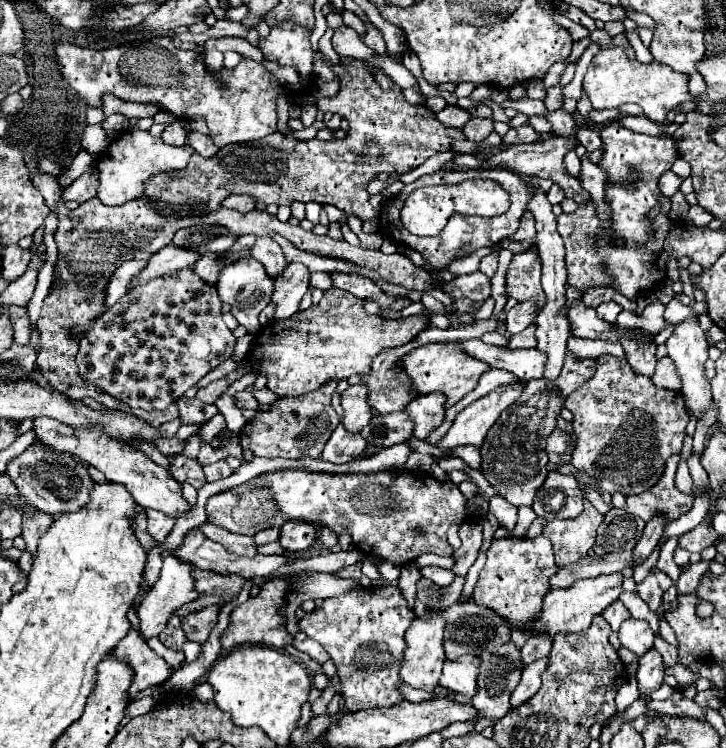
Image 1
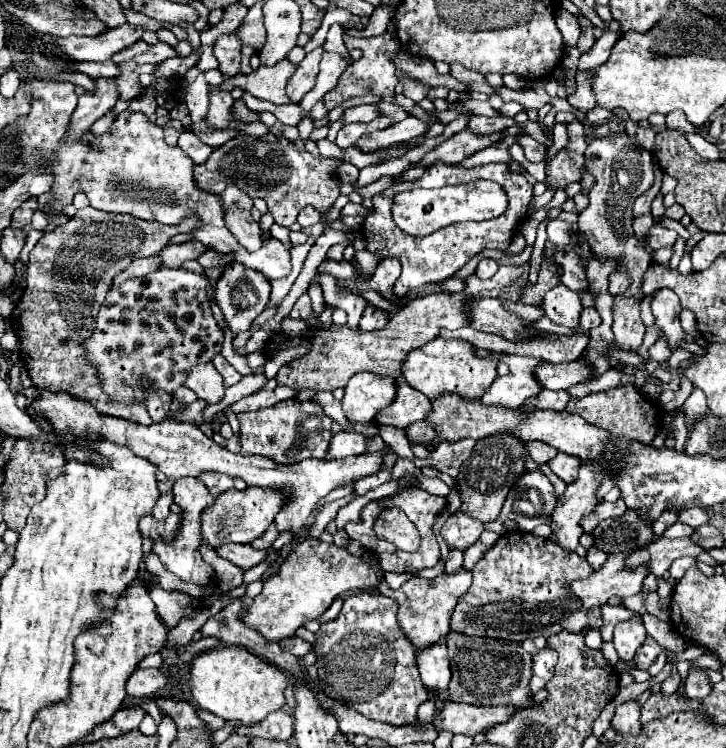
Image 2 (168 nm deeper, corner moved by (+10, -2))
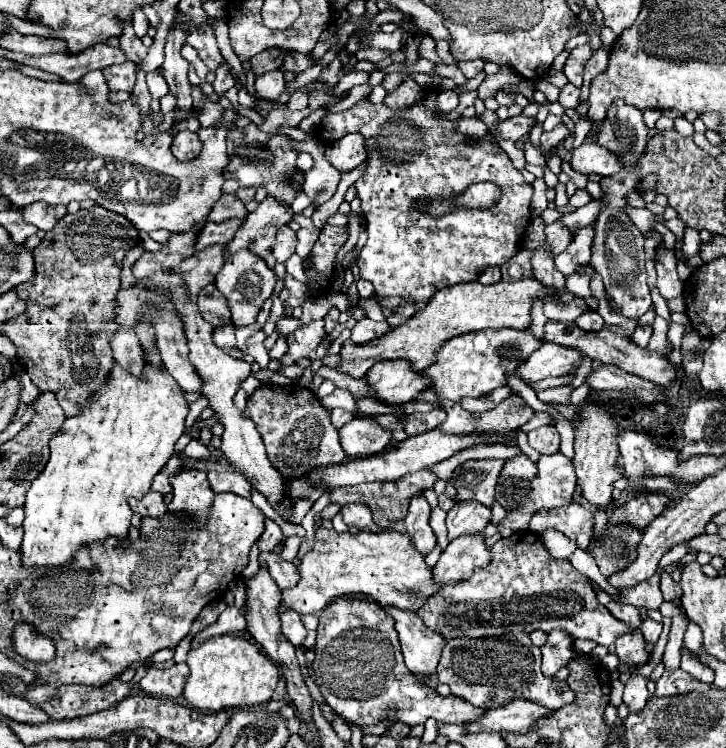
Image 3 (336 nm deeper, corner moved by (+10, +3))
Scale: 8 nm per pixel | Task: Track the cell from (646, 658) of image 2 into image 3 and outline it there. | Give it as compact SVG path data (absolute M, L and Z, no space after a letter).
M646 619L640 625L644 639L647 643L655 644L663 630L663 624L652 619Z

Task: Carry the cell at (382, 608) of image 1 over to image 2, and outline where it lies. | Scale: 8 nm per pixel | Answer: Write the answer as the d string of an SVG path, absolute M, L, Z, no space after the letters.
M354 592L344 598L342 612L336 620L324 622L320 630L316 632L314 642L314 654L318 658L326 658L328 662L316 662L318 668L318 686L334 686L334 698L348 704L356 712L364 714L366 718L388 722L394 726L412 724L416 722L416 710L418 706L428 698L428 692L420 680L418 668L416 668L416 652L412 652L412 646L404 636L400 636L400 626L396 624L398 614L398 602L394 598L374 594L374 592Z

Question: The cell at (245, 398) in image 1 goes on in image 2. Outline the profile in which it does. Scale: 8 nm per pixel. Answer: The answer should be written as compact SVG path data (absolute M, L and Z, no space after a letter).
M212 362L208 364L198 364L196 368L192 368L186 386L190 390L196 392L198 398L206 400L208 404L220 402L224 398L224 386L222 386L222 376L218 370L212 366Z

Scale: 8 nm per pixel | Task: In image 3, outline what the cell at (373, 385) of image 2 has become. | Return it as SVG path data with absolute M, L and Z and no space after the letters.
M406 359L380 361L368 371L366 379L378 393L378 399L386 403L410 403L432 387L432 381L420 371L414 371Z

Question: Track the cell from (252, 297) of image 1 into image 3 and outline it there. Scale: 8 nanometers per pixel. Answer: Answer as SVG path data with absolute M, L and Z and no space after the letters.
M248 249L232 253L226 259L224 267L220 269L220 273L216 275L216 281L214 281L214 285L220 289L220 293L224 293L224 297L228 299L228 305L230 305L230 311L232 311L232 321L234 321L236 327L250 325L250 323L256 321L258 311L262 309L264 301L274 291L274 283L276 283L274 271L266 265L266 261L262 257L258 257L256 253L252 253Z

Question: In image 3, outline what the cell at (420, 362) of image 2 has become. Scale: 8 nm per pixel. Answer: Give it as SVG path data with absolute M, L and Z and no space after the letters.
M476 331L472 335L460 335L460 339L450 339L438 355L438 363L422 373L434 381L434 391L444 399L456 403L464 397L478 399L496 387L506 385L508 373L518 375L518 367L540 347L542 341L532 337L528 331Z

